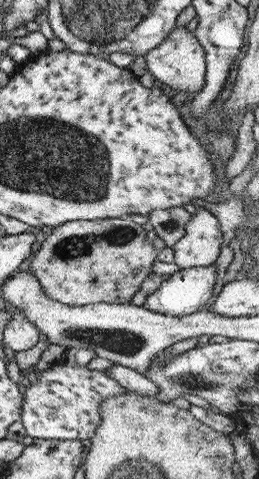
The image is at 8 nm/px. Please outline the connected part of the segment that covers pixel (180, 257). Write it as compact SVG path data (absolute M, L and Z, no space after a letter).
M200 207L187 221L183 237L173 246L174 263L180 268L207 267L222 258L223 231L217 218Z

